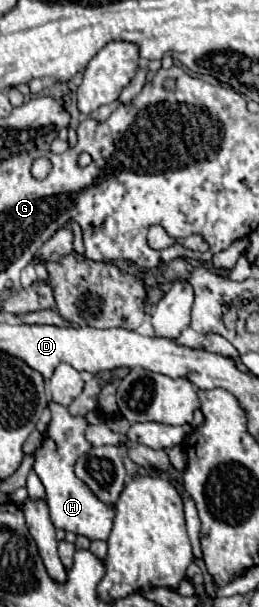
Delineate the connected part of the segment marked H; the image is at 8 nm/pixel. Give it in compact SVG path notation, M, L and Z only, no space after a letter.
M49 404L51 408L51 422L45 432L45 440L41 448L35 450L35 466L33 470L41 478L45 492L47 492L47 504L51 510L51 522L55 528L63 528L67 532L75 532L81 536L87 536L89 540L107 540L113 526L113 506L105 506L99 502L83 482L73 472L73 466L79 458L79 452L91 450L91 442L85 438L87 420L83 416L73 416L67 406Z

